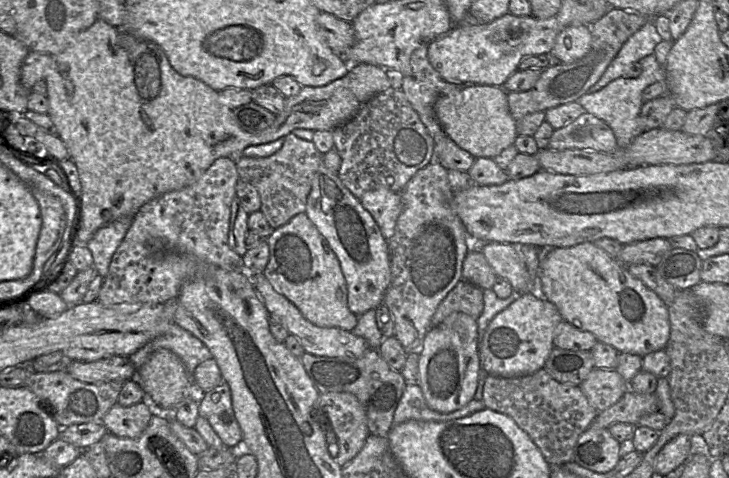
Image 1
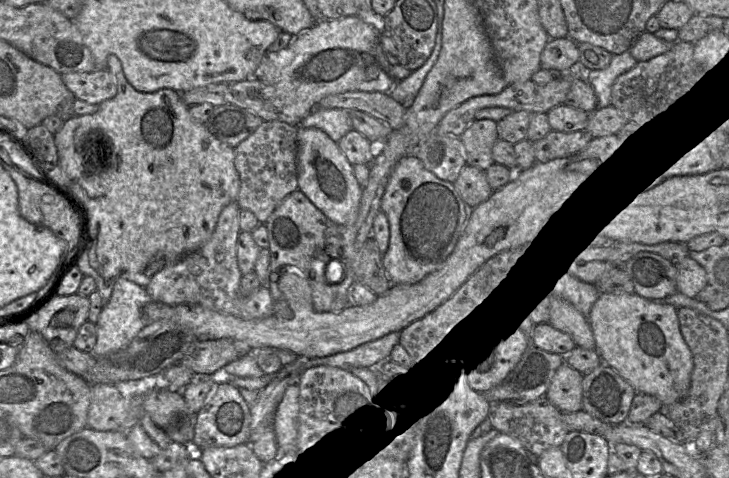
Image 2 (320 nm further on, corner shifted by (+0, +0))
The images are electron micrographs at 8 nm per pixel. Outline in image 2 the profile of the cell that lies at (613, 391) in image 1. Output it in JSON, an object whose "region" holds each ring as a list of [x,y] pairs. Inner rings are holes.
{"region":[[[563,363],[555,372],[546,396],[561,412],[576,412],[582,409],[583,374]]]}

